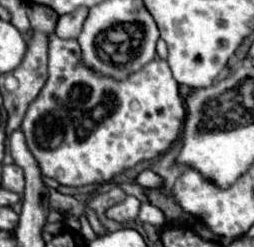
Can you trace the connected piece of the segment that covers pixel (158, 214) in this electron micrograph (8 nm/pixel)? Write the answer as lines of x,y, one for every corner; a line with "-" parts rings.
143,203
141,211
139,211
139,219
143,223
149,223
149,225
163,225
165,223
165,213
151,203

